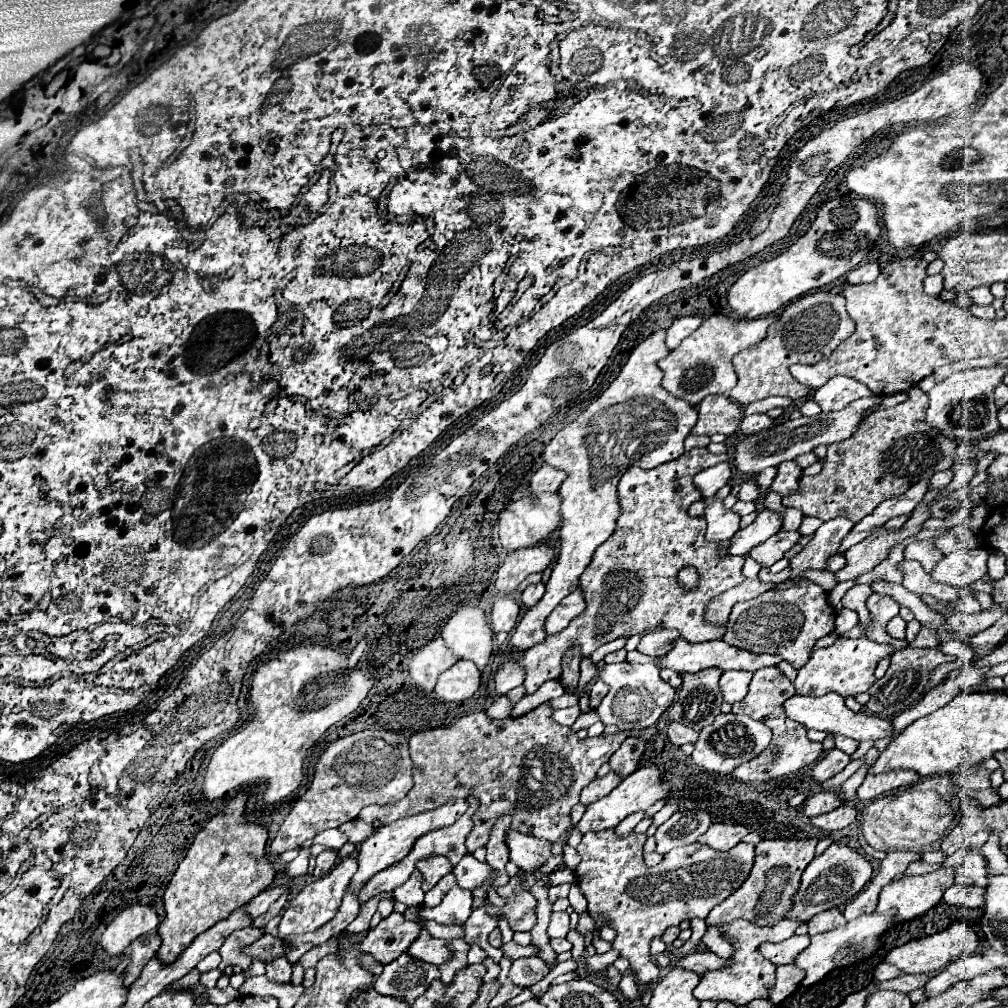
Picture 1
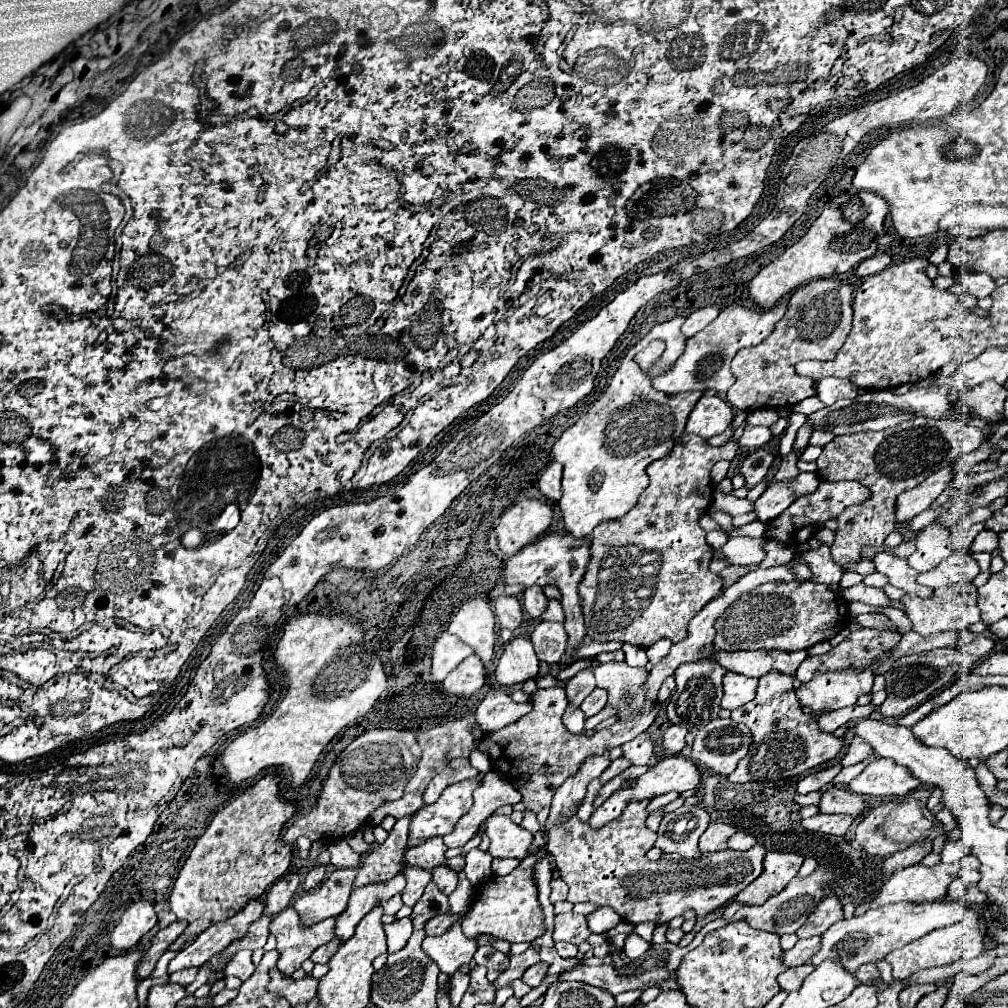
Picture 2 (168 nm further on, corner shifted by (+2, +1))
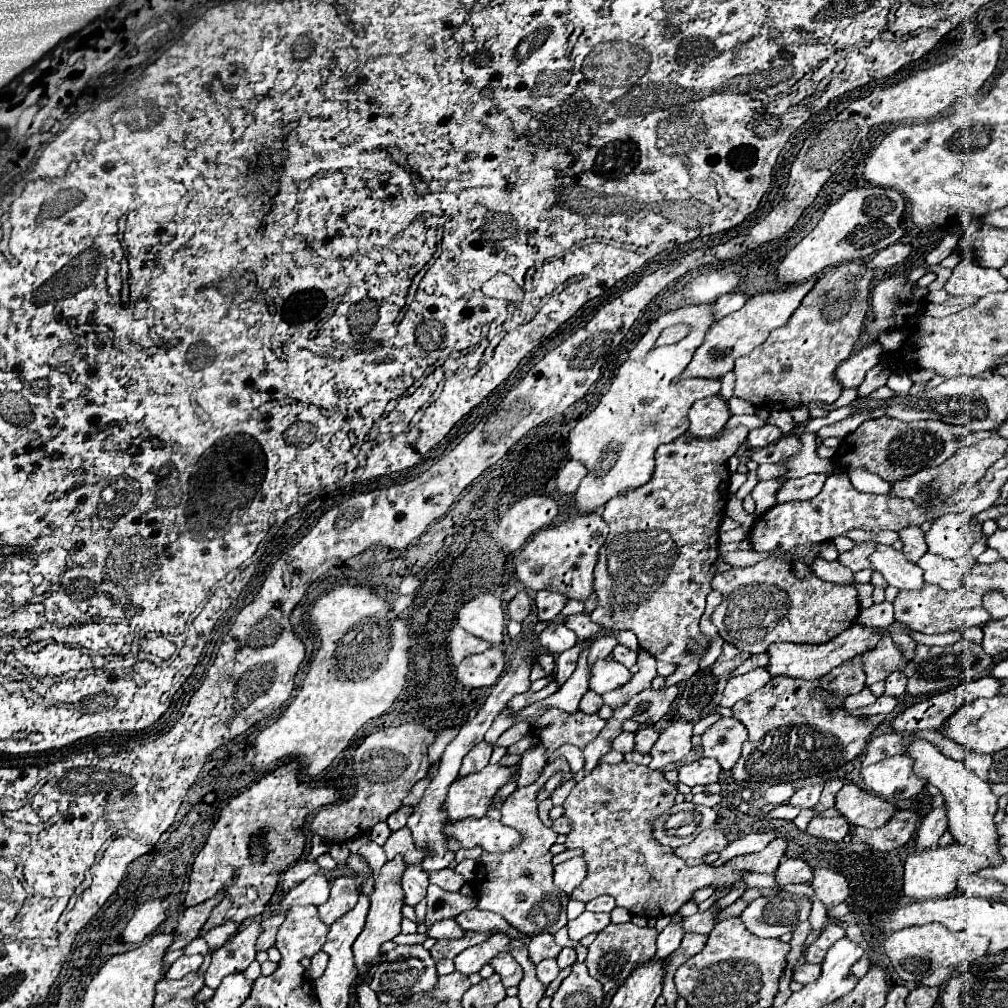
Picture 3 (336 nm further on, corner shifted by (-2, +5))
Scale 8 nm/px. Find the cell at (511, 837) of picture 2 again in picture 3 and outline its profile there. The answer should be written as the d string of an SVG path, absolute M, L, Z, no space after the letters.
M490 817L464 819L462 823L446 825L446 835L456 837L466 849L480 845L488 853L504 853L522 843L522 835L518 831Z

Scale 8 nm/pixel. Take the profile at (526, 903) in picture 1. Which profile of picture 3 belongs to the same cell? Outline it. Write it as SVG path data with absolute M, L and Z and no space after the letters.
M552 759L540 779L536 779L528 787L516 789L504 803L502 803L502 823L518 829L522 833L522 843L506 853L484 853L478 861L478 871L474 879L476 895L478 895L478 909L486 909L498 915L504 915L504 919L514 927L516 931L526 933L528 937L540 935L540 933L556 933L566 925L566 921L575 919L585 911L585 903L581 901L569 901L558 887L552 883L552 855L550 847L556 843L556 833L542 825L538 819L538 803L536 803L536 791L544 787L548 777L554 771L568 771L566 759Z

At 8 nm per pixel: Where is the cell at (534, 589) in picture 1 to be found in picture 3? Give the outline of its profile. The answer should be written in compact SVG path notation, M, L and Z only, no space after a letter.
M546 589L538 591L534 597L534 603L538 609L538 619L540 621L552 621L562 611L564 601L566 601L566 597L560 593L552 593Z

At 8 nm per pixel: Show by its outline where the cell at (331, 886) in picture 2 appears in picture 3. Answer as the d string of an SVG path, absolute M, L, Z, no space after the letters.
M336 877L330 885L330 899L324 905L318 905L320 919L326 925L332 925L336 919L340 919L346 911L350 911L356 905L358 889L356 889L356 877Z

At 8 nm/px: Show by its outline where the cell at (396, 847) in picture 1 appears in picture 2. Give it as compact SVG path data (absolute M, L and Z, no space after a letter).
M480 777L460 781L458 785L450 785L444 789L440 799L434 805L422 807L414 813L410 823L408 847L422 843L430 837L444 837L454 831L456 823L462 815L472 807L472 791L480 785Z

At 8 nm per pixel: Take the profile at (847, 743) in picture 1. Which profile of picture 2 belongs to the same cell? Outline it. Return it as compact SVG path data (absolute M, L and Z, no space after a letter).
M854 737L852 743L848 745L848 753L846 753L846 757L842 759L842 765L844 765L844 767L848 767L848 765L856 765L856 763L864 761L864 759L870 757L870 755L874 755L874 749L870 747L870 743L862 741L860 737Z

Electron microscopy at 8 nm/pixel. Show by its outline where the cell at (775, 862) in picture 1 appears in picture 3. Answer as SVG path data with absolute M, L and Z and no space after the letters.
M782 859L780 867L774 875L778 885L788 883L810 883L812 881L812 869L802 859Z

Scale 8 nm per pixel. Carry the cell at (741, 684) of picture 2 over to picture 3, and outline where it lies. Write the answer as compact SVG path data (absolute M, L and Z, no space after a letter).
M758 667L754 671L744 673L744 675L736 675L736 677L732 677L728 681L720 705L722 707L732 707L736 701L746 699L748 695L756 693L758 689L762 689L768 681L770 681L770 673L764 667Z

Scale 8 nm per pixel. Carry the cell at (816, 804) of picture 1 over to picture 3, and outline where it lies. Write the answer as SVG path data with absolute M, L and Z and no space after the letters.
M854 783L844 785L836 793L834 809L844 815L852 825L862 825L868 829L882 827L882 823L886 823L886 819L896 811L892 803L878 795L862 791Z

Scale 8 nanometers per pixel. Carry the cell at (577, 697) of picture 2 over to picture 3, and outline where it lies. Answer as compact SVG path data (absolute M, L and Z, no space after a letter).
M598 637L592 645L590 645L590 649L588 649L588 667L590 667L590 671L592 671L592 663L600 657L608 657L610 653L612 653L612 649L618 645L618 641L614 639L614 637Z

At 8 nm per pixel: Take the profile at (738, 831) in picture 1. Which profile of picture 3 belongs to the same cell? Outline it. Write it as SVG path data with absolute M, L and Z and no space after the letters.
M706 829L700 835L696 835L696 839L690 845L678 847L674 853L678 857L682 857L682 859L702 857L702 855L712 853L712 851L720 853L726 845L728 845L728 837L726 837L724 831L720 831L720 829Z

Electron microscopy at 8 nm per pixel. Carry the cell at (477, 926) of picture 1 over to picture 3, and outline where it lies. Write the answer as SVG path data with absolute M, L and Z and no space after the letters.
M498 953L494 959L490 959L490 965L502 977L504 987L512 987L522 981L522 967L510 953Z

